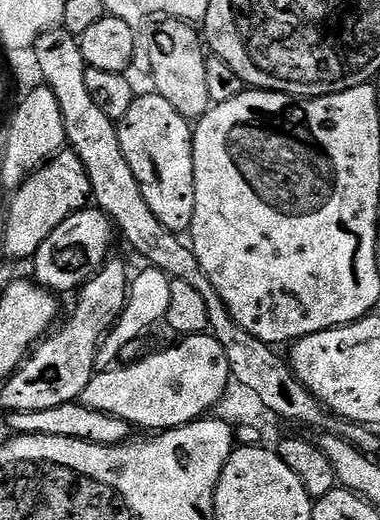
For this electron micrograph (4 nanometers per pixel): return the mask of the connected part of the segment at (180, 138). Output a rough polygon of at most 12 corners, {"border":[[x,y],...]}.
{"border":[[161,94],[117,122],[149,211],[186,234],[193,125]]}

